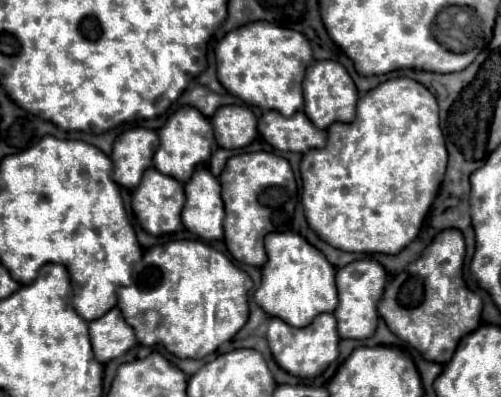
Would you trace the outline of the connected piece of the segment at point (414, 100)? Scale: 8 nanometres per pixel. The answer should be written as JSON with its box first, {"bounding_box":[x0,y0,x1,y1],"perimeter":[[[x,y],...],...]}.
{"bounding_box":[299,78,447,254],"perimeter":[[[393,78],[377,88],[369,90],[363,98],[359,98],[357,104],[357,118],[351,124],[333,124],[327,128],[327,146],[323,150],[309,150],[303,154],[300,164],[302,177],[302,195],[299,203],[305,208],[305,218],[317,236],[327,242],[329,246],[343,250],[343,252],[363,252],[363,254],[399,254],[409,242],[413,242],[418,237],[427,216],[429,215],[433,201],[439,192],[443,176],[447,168],[447,148],[443,142],[443,134],[439,125],[439,108],[435,96],[419,82],[411,78]]]}

